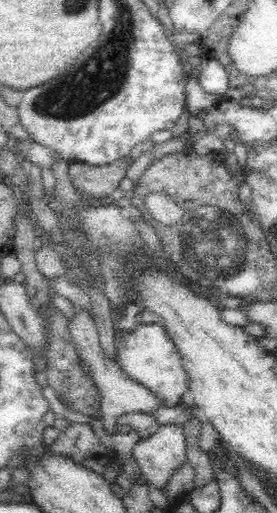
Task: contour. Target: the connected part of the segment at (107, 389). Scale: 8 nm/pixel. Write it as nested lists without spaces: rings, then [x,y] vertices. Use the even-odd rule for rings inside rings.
[[[79,306],[76,307],[77,312],[76,316],[72,321],[69,321],[69,330],[73,339],[73,344],[77,349],[77,355],[79,355],[79,359],[84,363],[89,365],[89,370],[91,371],[91,379],[95,383],[95,386],[99,389],[99,394],[101,395],[101,411],[99,412],[97,418],[101,420],[104,424],[105,431],[112,434],[115,432],[116,428],[116,419],[121,415],[127,413],[147,413],[152,414],[153,411],[157,409],[165,408],[166,406],[174,406],[174,405],[165,405],[165,401],[156,397],[148,387],[144,387],[141,383],[138,383],[135,379],[132,379],[129,375],[123,372],[123,369],[114,362],[114,360],[110,360],[110,358],[106,357],[106,354],[102,351],[102,346],[100,346],[99,342],[99,333],[97,332],[97,325],[95,321],[90,318],[90,315],[82,310]]]

